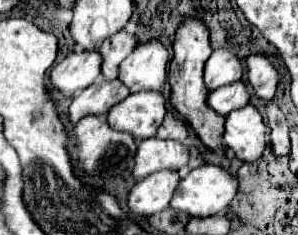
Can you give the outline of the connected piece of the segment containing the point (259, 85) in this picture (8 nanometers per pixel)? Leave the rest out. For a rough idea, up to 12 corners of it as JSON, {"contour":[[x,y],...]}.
{"contour":[[264,55],[246,59],[248,81],[262,99],[272,99],[278,73]]}

